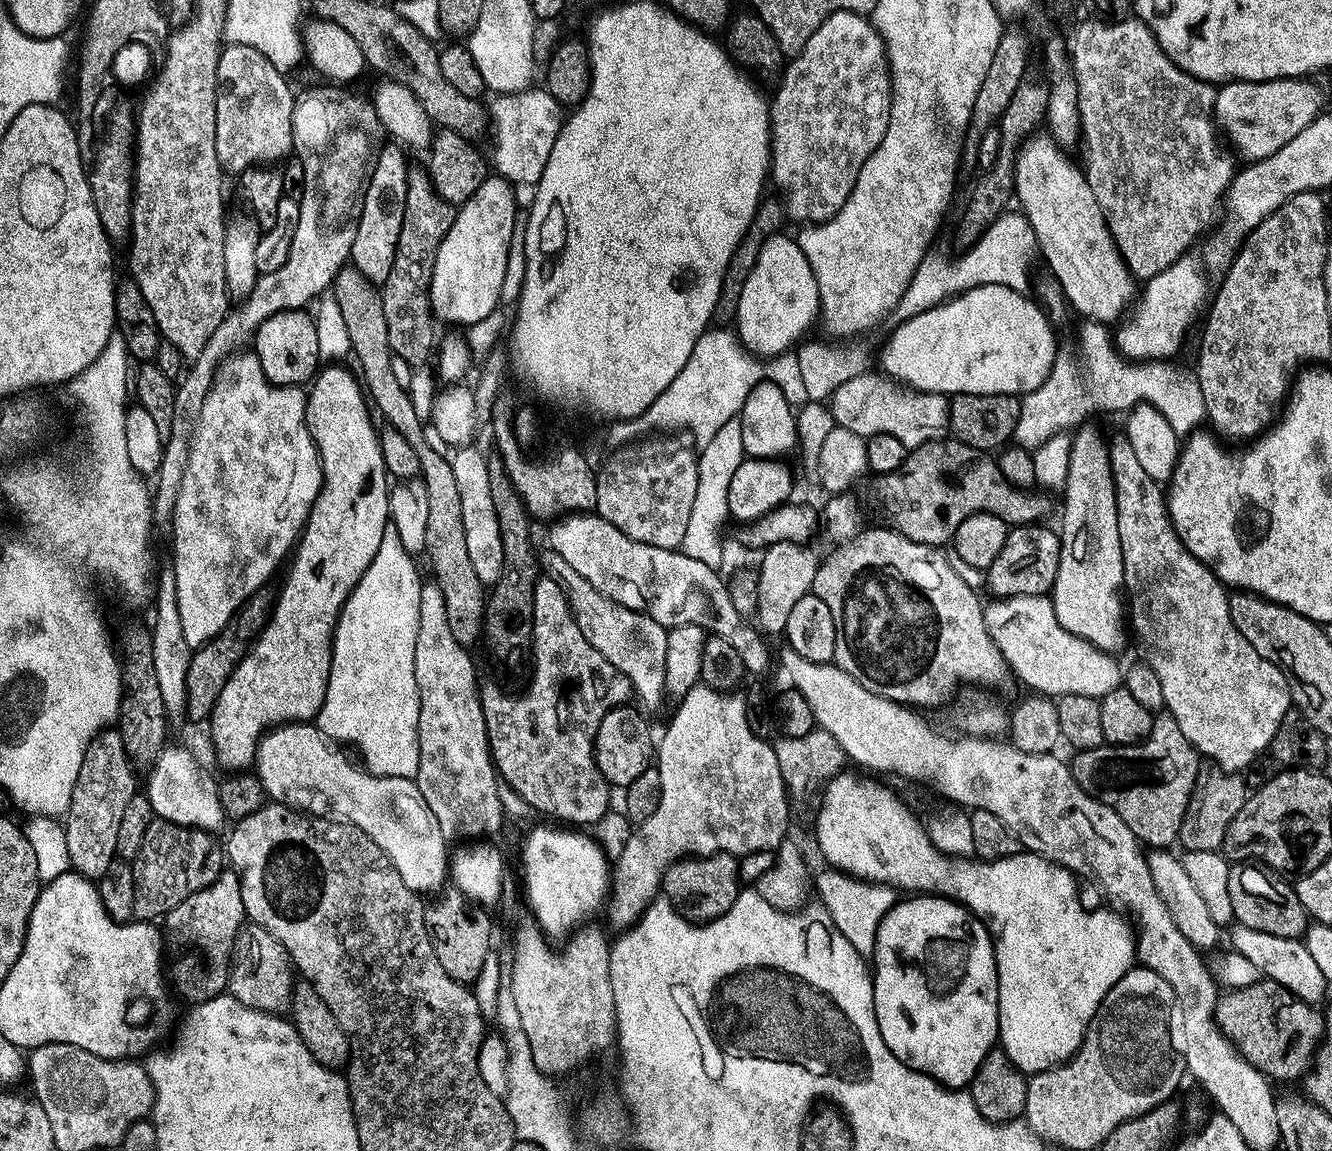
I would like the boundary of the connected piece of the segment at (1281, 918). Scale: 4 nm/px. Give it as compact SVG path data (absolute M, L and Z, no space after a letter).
M1240 862L1232 866L1229 870L1229 892L1235 923L1250 926L1250 930L1266 930L1266 934L1278 934L1282 938L1303 937L1309 927L1310 917L1304 911L1302 902L1298 902L1295 887L1291 883L1287 884L1284 880L1287 879L1281 878L1252 862Z

